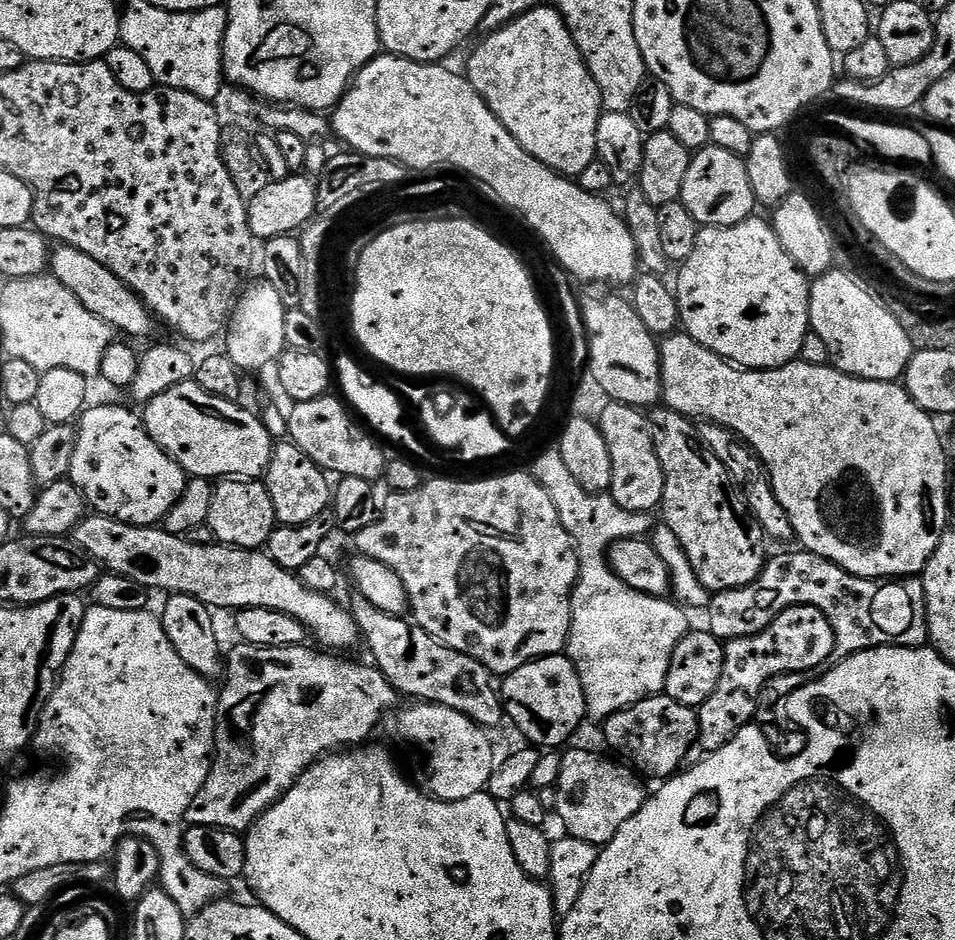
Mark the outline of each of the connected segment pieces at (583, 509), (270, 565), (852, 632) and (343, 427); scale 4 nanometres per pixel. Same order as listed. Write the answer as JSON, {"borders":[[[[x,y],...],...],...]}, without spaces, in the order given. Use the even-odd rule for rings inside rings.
{"borders":[[[[609,493],[574,494],[574,502],[555,504],[562,526],[575,543],[579,560],[579,576],[572,592],[572,622],[565,655],[578,670],[586,698],[587,719],[602,724],[614,713],[642,701],[650,695],[659,695],[669,673],[670,658],[678,642],[691,631],[687,614],[671,599],[642,594],[622,582],[608,564],[608,551],[619,540],[645,537],[652,526],[652,516],[645,512],[628,511],[614,502]]],[[[99,514],[85,515],[76,528],[74,539],[107,571],[134,578],[143,588],[161,588],[164,594],[193,596],[213,610],[269,608],[290,614],[290,618],[302,622],[328,650],[344,650],[340,648],[352,648],[361,643],[361,632],[347,607],[339,608],[331,595],[307,588],[297,573],[278,566],[267,551],[232,548],[219,542],[195,544],[192,538],[175,536],[160,526],[143,528]]],[[[807,550],[780,552],[769,559],[754,582],[741,588],[717,592],[708,604],[707,631],[722,641],[753,636],[772,627],[778,614],[799,604],[809,604],[836,627],[837,661],[868,648],[895,645],[923,648],[928,639],[928,602],[923,579],[916,576],[871,580],[855,576],[834,562]]],[[[335,395],[319,396],[310,402],[293,403],[292,409],[287,409],[288,420],[287,439],[302,450],[325,473],[343,478],[362,478],[363,480],[379,481],[384,474],[386,455],[376,445],[375,435],[367,436],[354,421],[348,417],[344,409],[343,399],[335,400]]]]}

